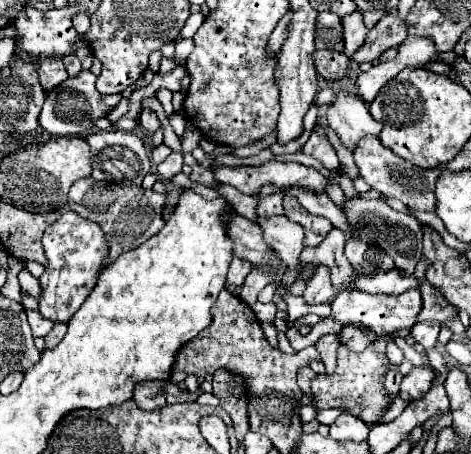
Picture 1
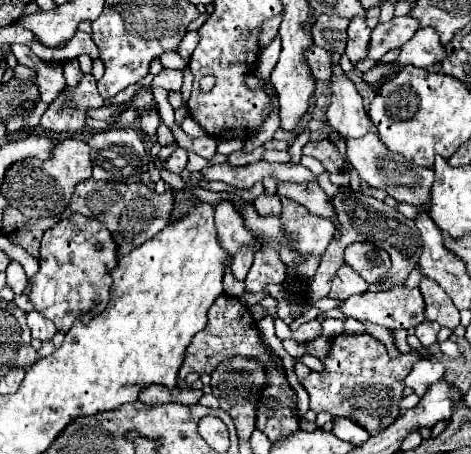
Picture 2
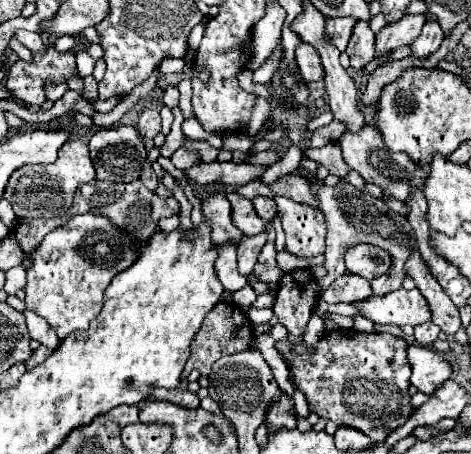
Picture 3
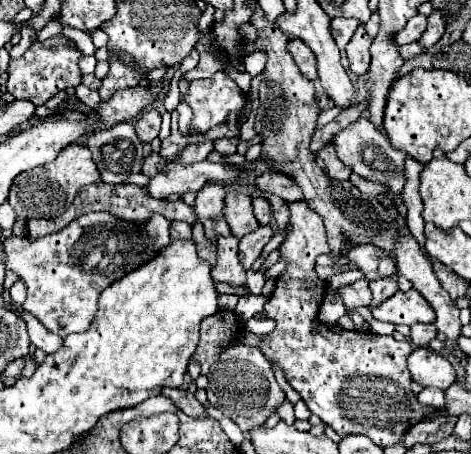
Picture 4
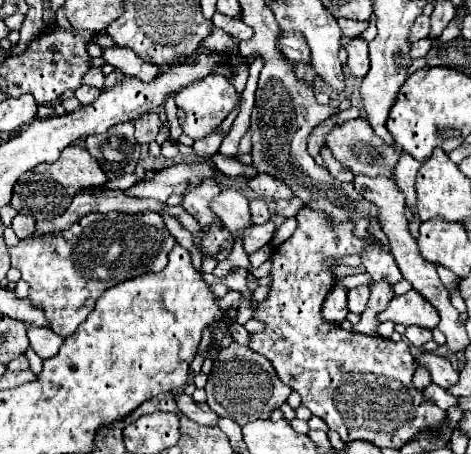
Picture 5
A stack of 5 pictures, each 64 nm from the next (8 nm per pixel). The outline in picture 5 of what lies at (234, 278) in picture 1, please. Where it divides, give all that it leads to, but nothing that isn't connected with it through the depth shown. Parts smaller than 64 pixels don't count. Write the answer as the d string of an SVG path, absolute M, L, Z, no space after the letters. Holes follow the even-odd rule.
M268 220L266 224L262 226L252 226L252 228L246 228L244 230L244 250L248 254L260 250L264 244L268 244L272 240L276 232L276 224L272 220Z

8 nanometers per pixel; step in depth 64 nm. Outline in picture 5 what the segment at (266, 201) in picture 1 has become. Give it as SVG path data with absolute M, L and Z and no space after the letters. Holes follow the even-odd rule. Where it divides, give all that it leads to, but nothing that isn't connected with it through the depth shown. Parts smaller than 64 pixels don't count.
M254 198L250 200L250 214L252 214L252 224L264 224L270 220L270 212L264 200Z

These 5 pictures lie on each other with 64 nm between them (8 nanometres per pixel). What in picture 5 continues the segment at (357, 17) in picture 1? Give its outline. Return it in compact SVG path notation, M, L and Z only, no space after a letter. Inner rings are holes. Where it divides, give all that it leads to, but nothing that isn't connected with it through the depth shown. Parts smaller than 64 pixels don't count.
M354 38L348 46L346 46L346 52L348 52L348 68L352 70L354 76L358 78L364 78L368 74L368 68L370 68L370 60L368 60L368 42L362 40L362 38Z

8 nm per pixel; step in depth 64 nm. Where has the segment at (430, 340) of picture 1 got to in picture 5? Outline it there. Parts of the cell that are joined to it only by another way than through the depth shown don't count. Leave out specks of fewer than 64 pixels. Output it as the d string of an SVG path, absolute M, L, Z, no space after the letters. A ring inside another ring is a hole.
M408 326L404 336L406 336L406 340L408 340L412 346L416 346L416 348L420 348L420 346L424 346L428 340L432 340L432 332L426 330L426 328L420 328L420 326Z

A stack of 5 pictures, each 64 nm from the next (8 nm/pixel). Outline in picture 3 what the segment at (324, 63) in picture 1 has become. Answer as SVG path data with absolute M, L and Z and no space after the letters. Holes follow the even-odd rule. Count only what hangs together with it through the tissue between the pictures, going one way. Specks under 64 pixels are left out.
M298 44L296 46L296 64L300 68L300 74L302 78L310 84L310 82L316 82L316 80L322 80L324 74L322 74L322 68L320 68L320 58L316 56L316 50L308 44Z

